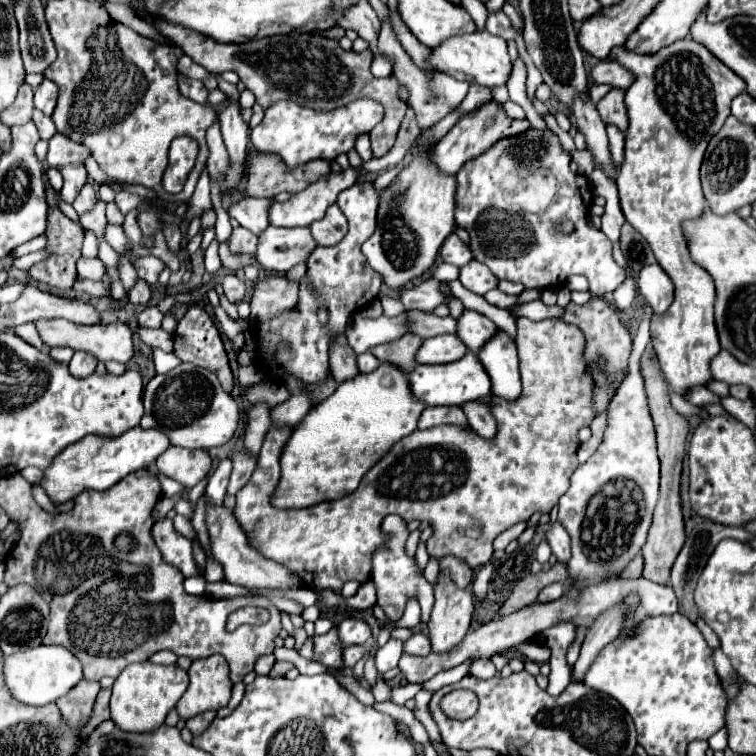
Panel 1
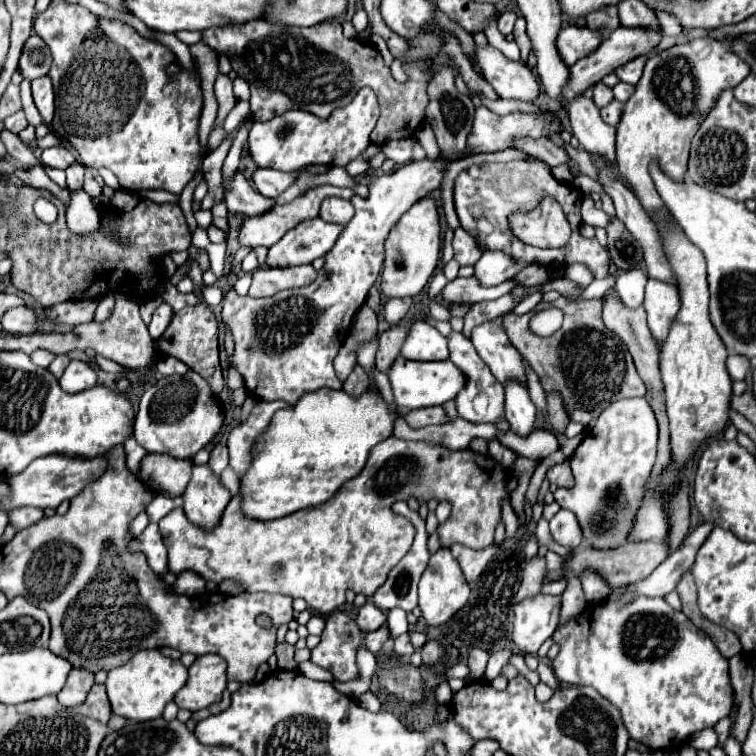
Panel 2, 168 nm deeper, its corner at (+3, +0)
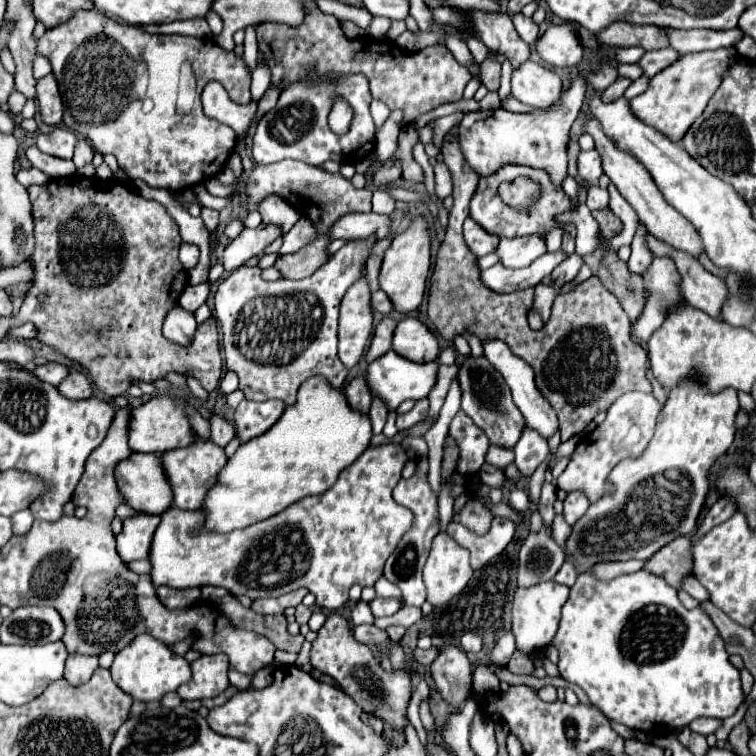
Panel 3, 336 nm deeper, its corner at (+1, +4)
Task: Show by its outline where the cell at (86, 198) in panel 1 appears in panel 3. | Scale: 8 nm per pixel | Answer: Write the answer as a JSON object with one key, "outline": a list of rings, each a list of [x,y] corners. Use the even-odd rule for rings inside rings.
{"outline":[[[78,138],[72,162],[74,162],[78,168],[82,168],[84,164],[92,162],[92,154],[94,154],[94,150],[92,150],[92,144],[90,144],[86,138]]]}

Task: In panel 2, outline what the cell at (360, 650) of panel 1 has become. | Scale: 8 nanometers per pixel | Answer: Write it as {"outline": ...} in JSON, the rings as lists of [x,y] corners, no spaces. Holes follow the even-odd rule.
{"outline":[[[380,628],[380,630],[368,632],[362,644],[364,644],[364,646],[366,646],[366,648],[372,652],[372,654],[378,654],[378,652],[384,648],[384,644],[388,642],[388,638],[390,638],[388,630],[386,630],[386,628]]]}

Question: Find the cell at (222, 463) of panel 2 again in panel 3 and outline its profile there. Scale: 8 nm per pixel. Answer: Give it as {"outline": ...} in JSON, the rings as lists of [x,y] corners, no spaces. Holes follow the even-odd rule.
{"outline":[[[220,416],[210,418],[210,430],[212,430],[212,440],[222,448],[236,436],[236,430],[234,430],[232,422],[228,422]]]}

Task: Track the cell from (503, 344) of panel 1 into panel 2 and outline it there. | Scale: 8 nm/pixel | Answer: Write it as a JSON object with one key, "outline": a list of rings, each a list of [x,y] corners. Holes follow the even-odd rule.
{"outline":[[[508,378],[504,382],[504,406],[506,406],[506,420],[510,422],[512,432],[518,436],[528,436],[534,428],[536,406],[528,396],[528,388],[522,382],[514,382]]]}

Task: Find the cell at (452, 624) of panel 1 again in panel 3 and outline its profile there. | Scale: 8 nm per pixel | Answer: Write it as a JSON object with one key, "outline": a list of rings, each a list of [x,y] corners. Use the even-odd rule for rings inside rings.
{"outline":[[[440,532],[432,542],[424,566],[424,584],[428,588],[426,600],[432,606],[442,606],[460,594],[470,578],[472,568],[468,562],[468,550],[446,532]]]}

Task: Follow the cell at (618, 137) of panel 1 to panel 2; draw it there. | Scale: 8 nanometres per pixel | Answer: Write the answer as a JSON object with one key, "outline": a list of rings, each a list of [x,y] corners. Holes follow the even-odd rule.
{"outline":[[[612,102],[612,104],[608,104],[606,108],[602,108],[602,110],[600,110],[600,114],[602,114],[602,118],[604,118],[604,122],[606,122],[606,124],[616,126],[616,124],[620,122],[622,108],[624,108],[624,104],[622,104],[622,102]]]}

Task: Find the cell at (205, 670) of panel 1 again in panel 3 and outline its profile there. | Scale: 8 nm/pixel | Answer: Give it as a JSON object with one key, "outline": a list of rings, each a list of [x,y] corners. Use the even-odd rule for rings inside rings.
{"outline":[[[204,654],[192,662],[192,678],[178,688],[178,694],[182,700],[214,698],[222,694],[228,684],[228,658],[224,654]]]}

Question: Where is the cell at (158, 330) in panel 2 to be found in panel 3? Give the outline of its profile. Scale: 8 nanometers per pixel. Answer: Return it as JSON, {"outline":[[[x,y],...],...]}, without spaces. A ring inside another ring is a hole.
{"outline":[[[176,306],[168,312],[166,320],[164,320],[164,328],[162,334],[166,340],[176,342],[178,346],[190,346],[192,344],[192,336],[196,332],[196,320],[190,312],[186,312],[184,308]]]}

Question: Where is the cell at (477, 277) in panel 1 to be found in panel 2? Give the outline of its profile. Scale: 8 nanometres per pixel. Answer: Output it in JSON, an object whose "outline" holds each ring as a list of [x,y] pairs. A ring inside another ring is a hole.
{"outline":[[[488,250],[474,264],[474,278],[478,278],[478,282],[482,282],[482,286],[498,286],[498,284],[510,280],[520,270],[522,270],[522,266],[516,264],[504,252]]]}

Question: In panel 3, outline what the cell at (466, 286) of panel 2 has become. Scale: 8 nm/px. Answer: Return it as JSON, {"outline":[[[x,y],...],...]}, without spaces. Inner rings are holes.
{"outline":[[[558,250],[558,252],[546,252],[534,264],[518,270],[508,270],[506,266],[496,264],[482,272],[482,282],[494,292],[516,292],[516,290],[534,288],[536,284],[542,282],[542,278],[550,276],[552,270],[558,264],[562,264],[566,258],[568,254],[564,250]]]}

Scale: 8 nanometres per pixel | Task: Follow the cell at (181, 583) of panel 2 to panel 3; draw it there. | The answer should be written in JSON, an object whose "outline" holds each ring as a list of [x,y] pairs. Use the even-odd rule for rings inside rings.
{"outline":[[[160,586],[158,590],[158,598],[160,602],[168,608],[168,610],[176,610],[176,608],[188,608],[194,606],[200,600],[200,588],[188,588],[188,590],[172,590],[166,586]]]}

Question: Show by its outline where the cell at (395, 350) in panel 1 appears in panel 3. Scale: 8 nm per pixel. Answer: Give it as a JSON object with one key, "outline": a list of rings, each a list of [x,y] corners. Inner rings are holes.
{"outline":[[[384,316],[384,318],[376,324],[372,344],[370,344],[368,352],[366,352],[366,362],[372,362],[374,358],[378,358],[378,356],[382,356],[384,352],[390,350],[396,324],[398,324],[398,322],[396,322],[396,318],[392,318],[392,316]]]}

